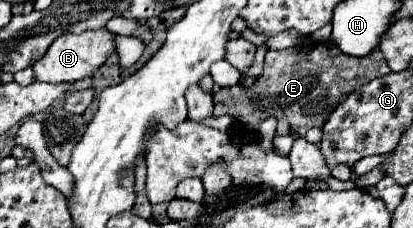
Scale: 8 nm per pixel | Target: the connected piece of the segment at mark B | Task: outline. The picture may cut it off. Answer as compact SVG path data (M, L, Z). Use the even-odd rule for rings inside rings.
M106 29L84 31L80 35L66 33L58 37L48 47L48 51L32 65L34 79L46 81L46 83L62 83L62 81L78 81L78 79L90 77L112 51L114 51L114 33L108 33Z

